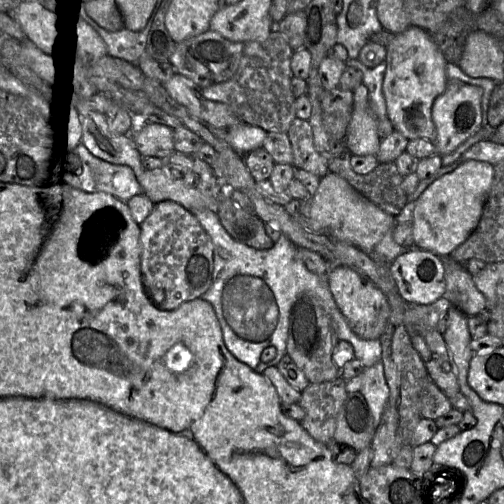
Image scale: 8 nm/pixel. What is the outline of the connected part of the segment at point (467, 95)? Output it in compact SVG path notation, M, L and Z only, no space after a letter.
M448 82L446 90L435 99L431 109L431 120L436 129L436 138L433 141L436 153L442 157L452 154L484 128L481 120L482 94L479 86Z

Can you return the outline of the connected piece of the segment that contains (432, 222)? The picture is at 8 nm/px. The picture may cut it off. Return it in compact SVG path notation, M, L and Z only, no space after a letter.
M465 161L452 172L435 179L415 200L412 217L414 246L439 257L449 257L478 226L493 178L493 166Z

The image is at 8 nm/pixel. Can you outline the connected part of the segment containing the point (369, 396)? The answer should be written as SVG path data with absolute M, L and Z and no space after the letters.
M382 361L365 368L360 392L371 410L376 430L389 398L389 387L384 376Z

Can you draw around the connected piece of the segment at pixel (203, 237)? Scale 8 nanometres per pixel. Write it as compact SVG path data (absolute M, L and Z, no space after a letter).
M162 201L155 204L140 228L141 280L156 307L174 310L208 291L213 281L213 244L191 211L176 202Z

